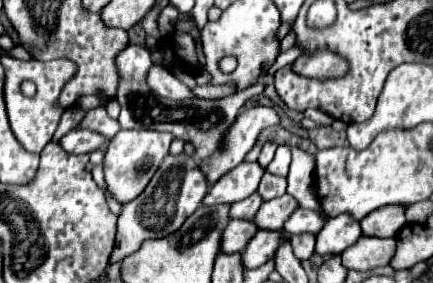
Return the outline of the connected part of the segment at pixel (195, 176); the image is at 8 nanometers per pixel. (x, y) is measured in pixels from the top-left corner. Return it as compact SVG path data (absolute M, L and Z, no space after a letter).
M184 154L166 156L150 184L144 188L144 192L124 204L122 214L118 216L116 248L110 256L110 262L120 260L120 254L136 252L142 246L142 242L150 238L164 238L176 232L184 224L184 220L202 204L206 192L208 184L206 180L202 180L202 172L198 172L196 160L186 158Z

